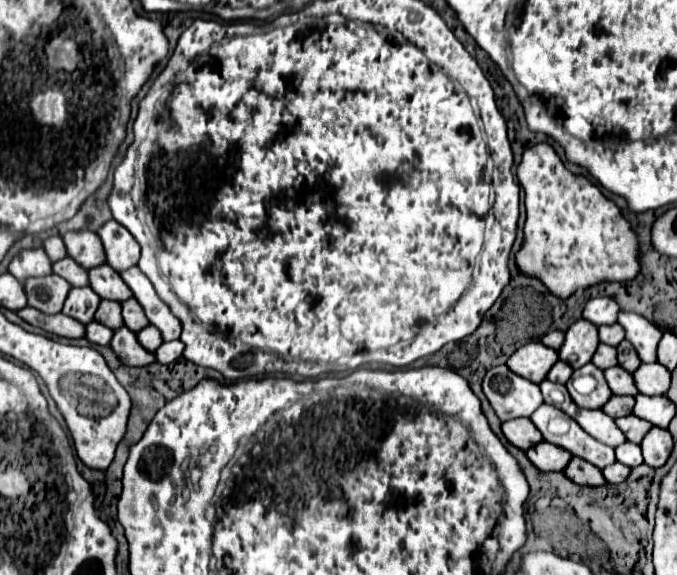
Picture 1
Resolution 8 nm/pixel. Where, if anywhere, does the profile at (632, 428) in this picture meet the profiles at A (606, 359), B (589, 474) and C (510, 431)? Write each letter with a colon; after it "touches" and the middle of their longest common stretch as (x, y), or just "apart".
A: apart
B: apart
C: apart

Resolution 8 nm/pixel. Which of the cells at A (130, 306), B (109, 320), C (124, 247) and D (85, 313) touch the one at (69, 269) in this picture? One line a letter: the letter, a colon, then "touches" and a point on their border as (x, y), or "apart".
A: apart
B: apart
C: apart
D: touches (80, 286)

